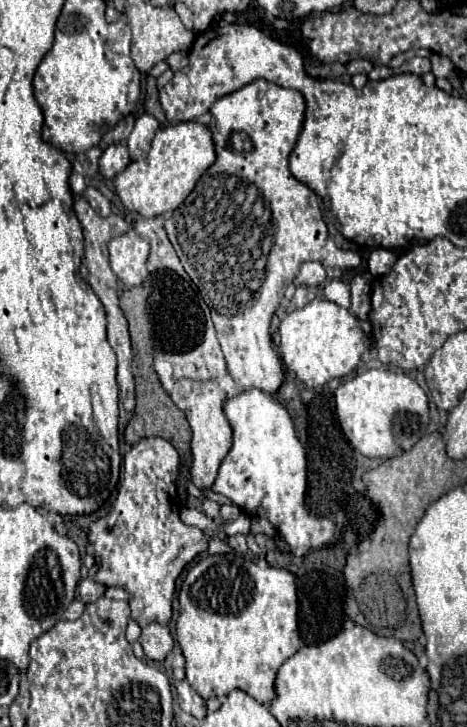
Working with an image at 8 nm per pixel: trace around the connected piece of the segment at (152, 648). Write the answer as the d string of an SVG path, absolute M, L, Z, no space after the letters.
M150 623L148 627L144 627L138 641L142 643L146 657L154 659L154 661L164 661L164 657L174 647L174 639L170 635L170 629L160 623Z

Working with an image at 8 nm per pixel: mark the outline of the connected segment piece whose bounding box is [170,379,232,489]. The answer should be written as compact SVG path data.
M178 379L174 383L174 389L170 391L170 397L172 397L174 405L180 411L184 411L184 415L192 427L191 480L198 489L210 489L216 479L218 465L222 463L222 459L226 457L226 453L232 447L232 429L222 411L222 401L226 399L226 393L220 391L216 381L202 383L202 381L192 381L192 379Z

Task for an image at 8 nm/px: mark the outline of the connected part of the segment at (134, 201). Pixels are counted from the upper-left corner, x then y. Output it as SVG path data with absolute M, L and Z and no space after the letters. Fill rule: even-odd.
M196 121L170 125L156 133L146 159L132 161L122 173L118 173L118 177L114 177L114 187L128 211L142 217L158 217L184 203L196 181L214 163L214 159L214 141L208 127Z

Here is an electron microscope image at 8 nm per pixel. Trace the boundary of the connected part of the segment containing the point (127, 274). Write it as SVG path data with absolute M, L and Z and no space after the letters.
M124 233L110 239L108 243L110 267L126 287L140 285L148 277L146 271L148 251L150 251L148 243L138 235Z

